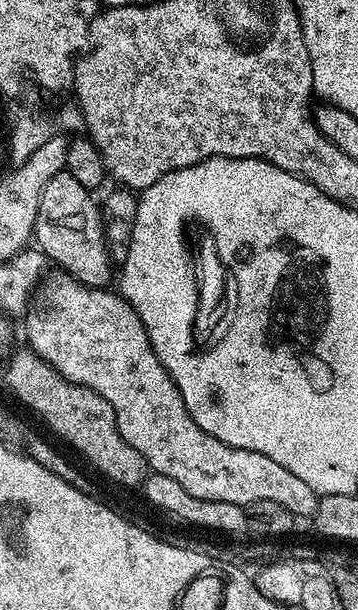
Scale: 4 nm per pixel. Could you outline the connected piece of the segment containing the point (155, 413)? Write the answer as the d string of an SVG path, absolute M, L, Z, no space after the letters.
M59 270L53 273L53 276L48 274L43 277L38 299L23 321L24 332L28 335L27 347L41 356L54 371L62 374L62 378L94 390L106 398L114 410L122 438L126 438L126 442L130 442L130 446L142 454L152 472L174 478L174 482L190 490L194 498L245 506L259 500L278 502L278 506L286 506L286 510L290 510L297 518L315 517L318 494L310 490L302 478L290 474L286 466L278 466L278 462L274 462L274 458L266 458L266 454L238 450L218 442L218 438L206 434L206 430L202 430L202 426L190 418L178 386L170 378L166 366L162 366L154 354L154 341L146 334L138 314L124 301L123 296L112 290L88 288Z

